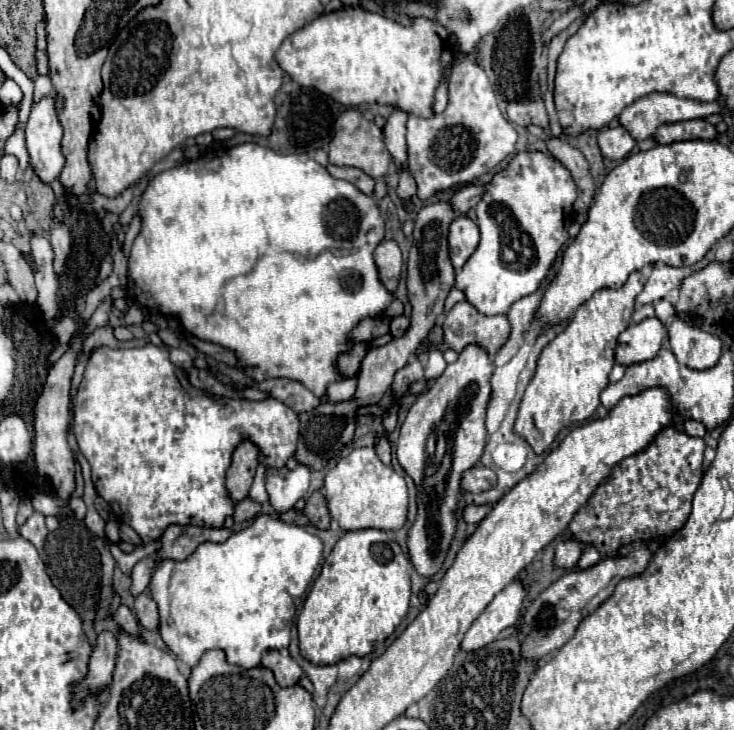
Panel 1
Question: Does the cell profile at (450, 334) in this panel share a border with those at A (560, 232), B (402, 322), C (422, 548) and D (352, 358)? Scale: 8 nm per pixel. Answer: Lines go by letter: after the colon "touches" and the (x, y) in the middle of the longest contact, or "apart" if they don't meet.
A: touches (483, 313)
B: apart
C: touches (479, 347)
D: apart

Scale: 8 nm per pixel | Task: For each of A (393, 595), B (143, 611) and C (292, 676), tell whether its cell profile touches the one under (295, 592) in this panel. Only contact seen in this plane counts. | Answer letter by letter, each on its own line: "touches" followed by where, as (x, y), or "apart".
A: touches (302, 599)
B: touches (157, 608)
C: touches (270, 649)

